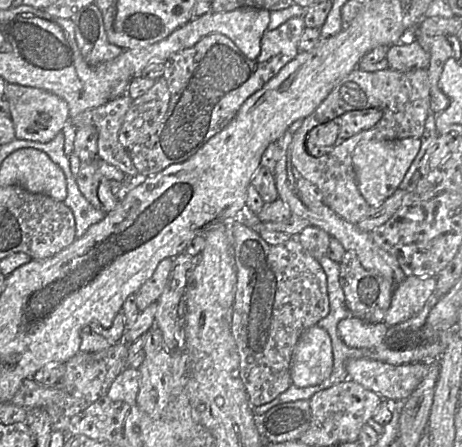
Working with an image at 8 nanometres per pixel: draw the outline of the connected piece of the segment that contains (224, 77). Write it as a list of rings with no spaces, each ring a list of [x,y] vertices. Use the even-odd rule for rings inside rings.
[[[300,16],[289,19],[277,29],[267,30],[261,39],[261,52],[256,59],[245,56],[227,36],[212,33],[200,39],[193,47],[182,50],[167,60],[162,78],[166,80],[170,93],[168,110],[155,133],[128,151],[139,175],[149,177],[170,165],[184,162],[225,128],[242,104],[299,54],[298,44],[305,28],[303,16]]]

